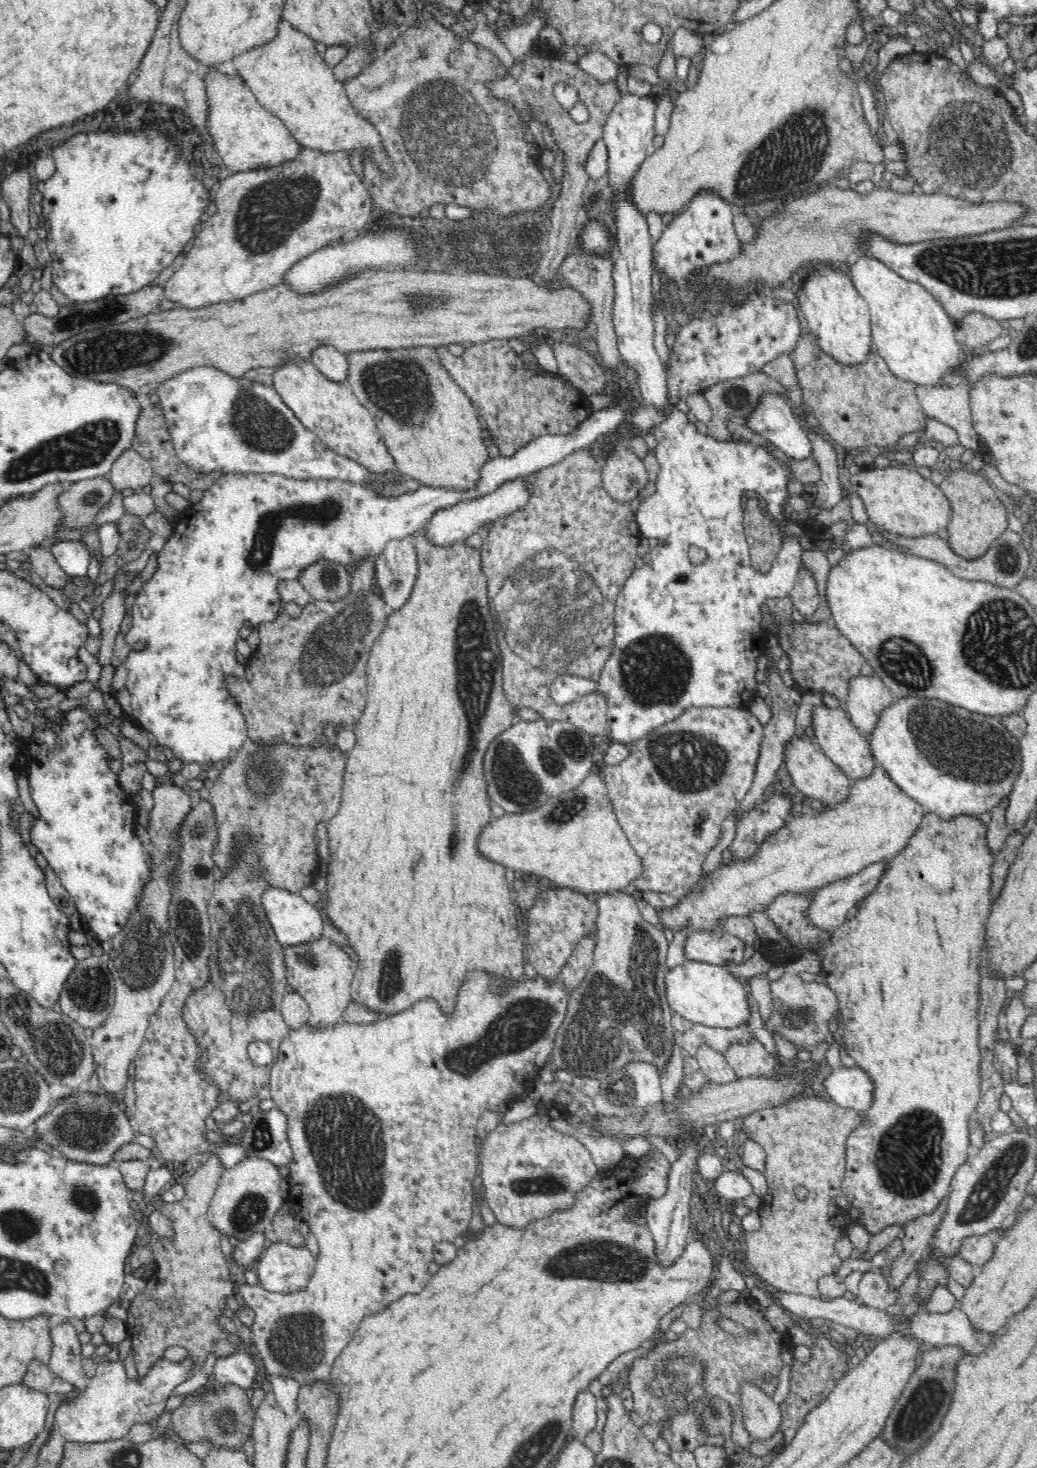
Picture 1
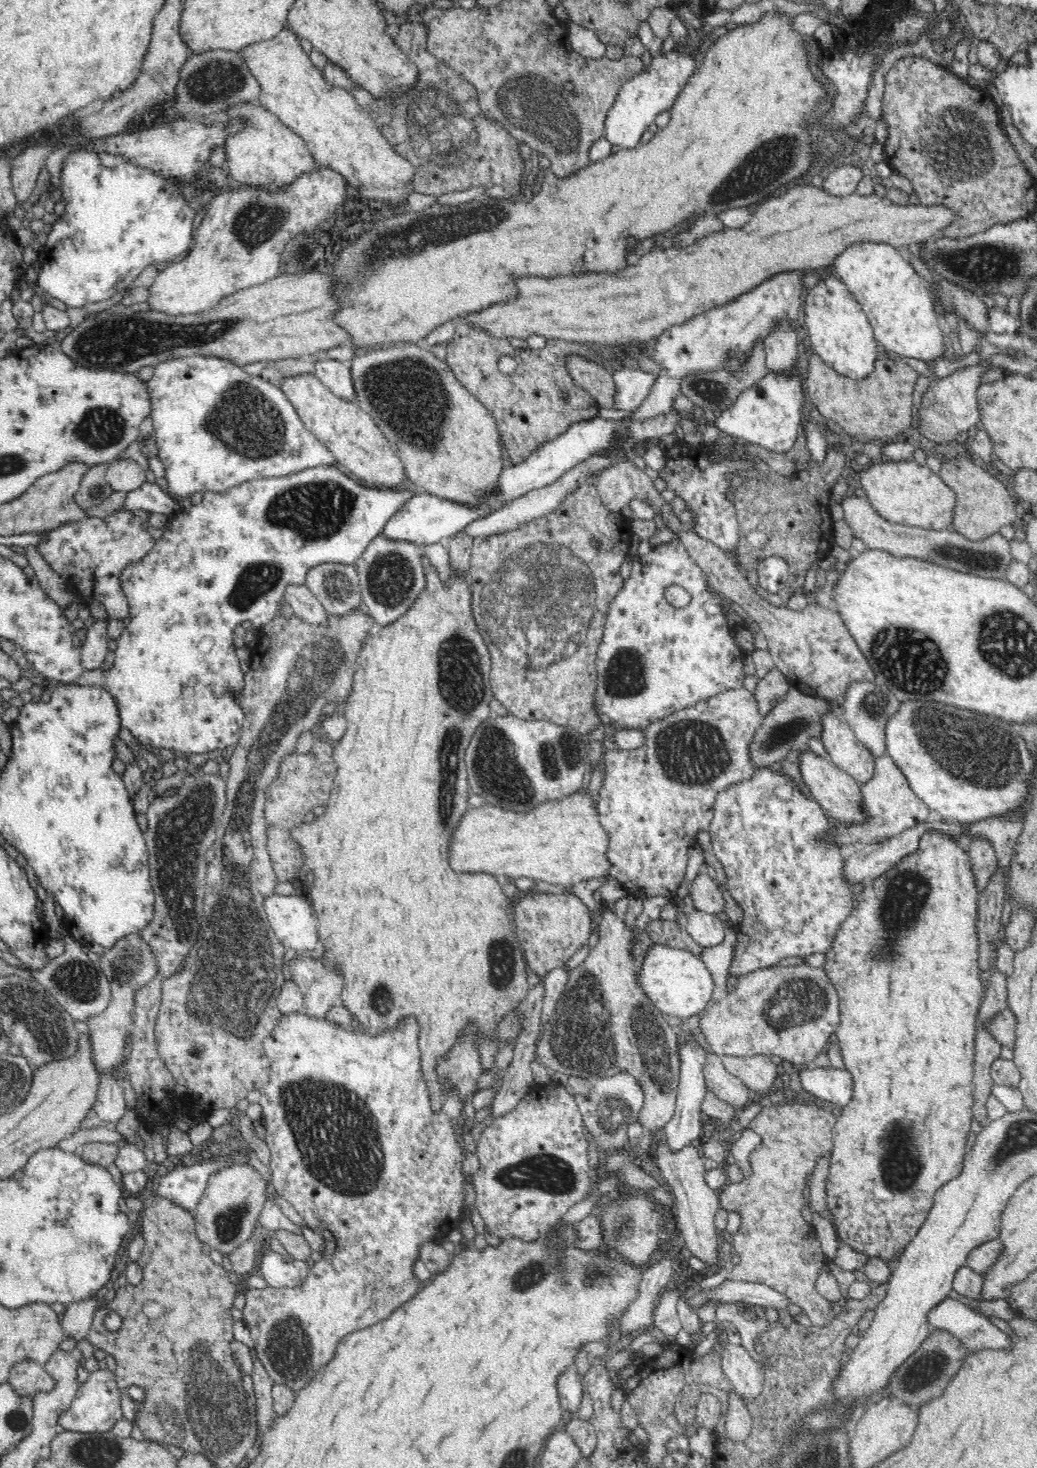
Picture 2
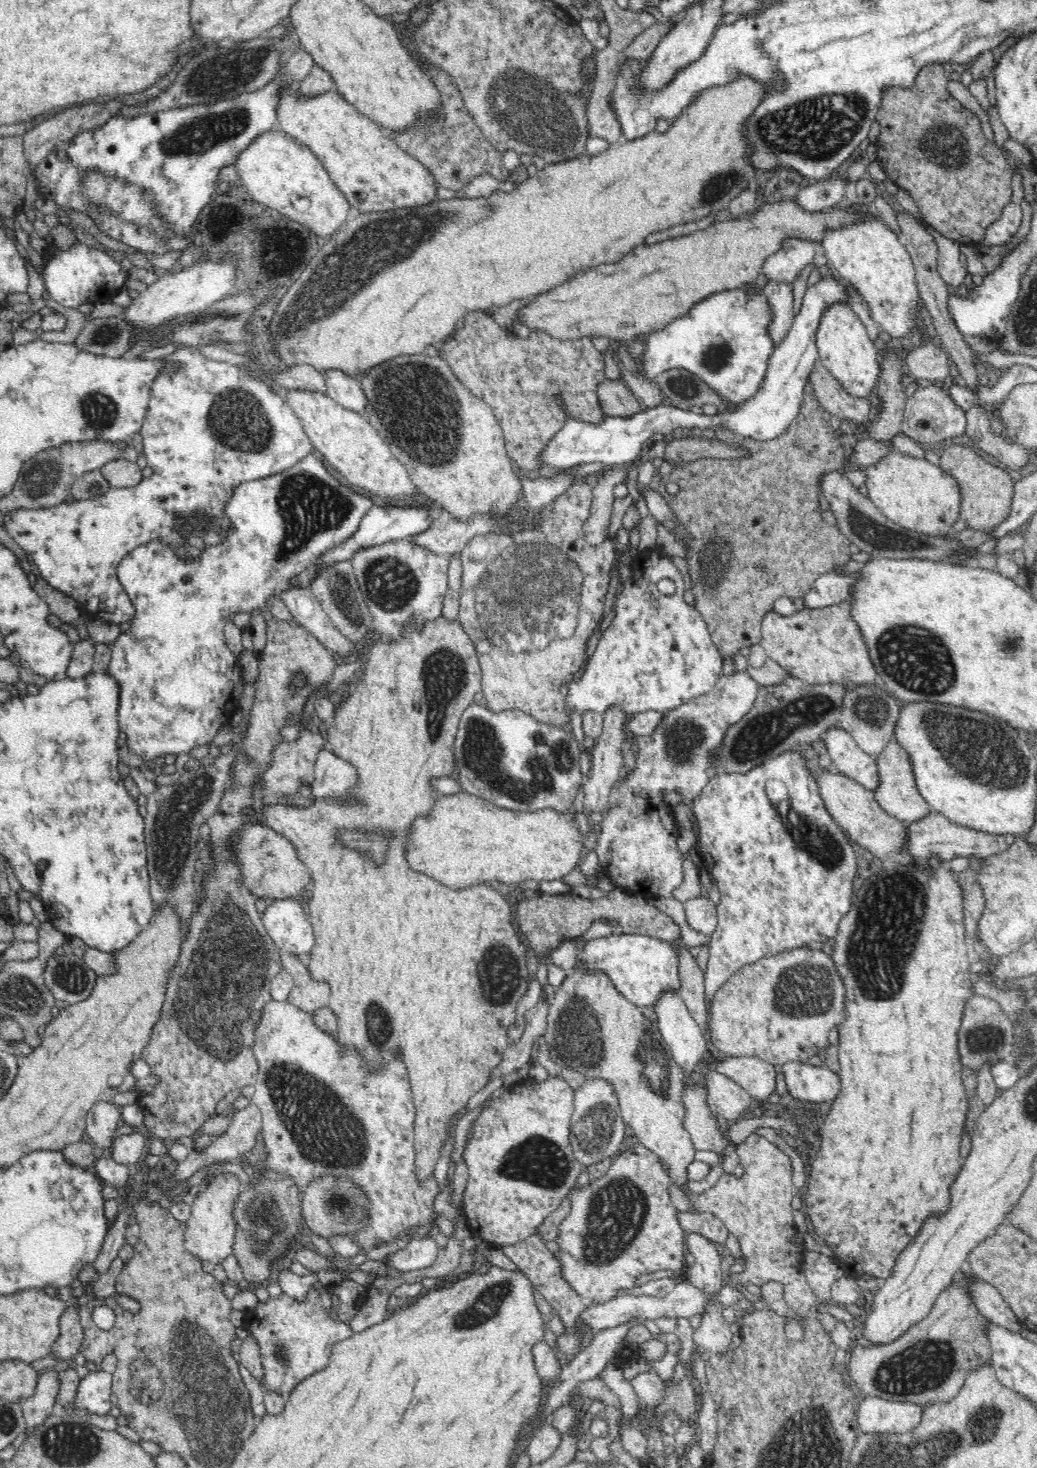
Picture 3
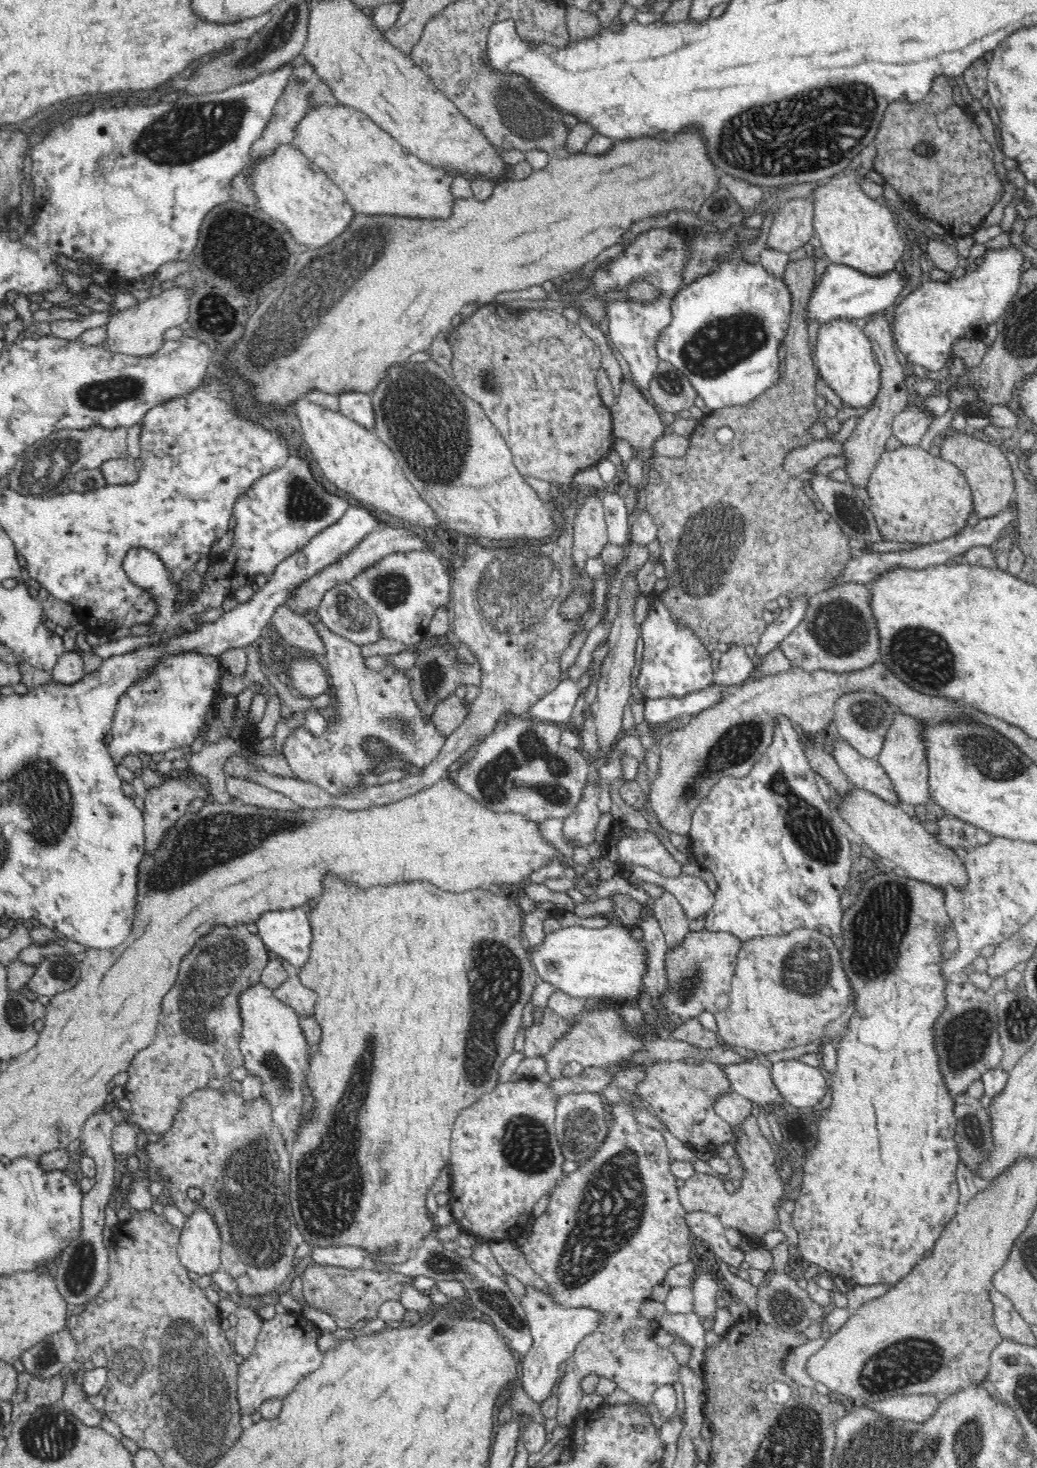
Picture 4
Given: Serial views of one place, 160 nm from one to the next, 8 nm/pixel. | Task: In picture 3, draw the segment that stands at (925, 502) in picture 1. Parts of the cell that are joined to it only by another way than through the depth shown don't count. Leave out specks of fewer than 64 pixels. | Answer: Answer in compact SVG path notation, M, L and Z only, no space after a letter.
M890 452L875 464L864 468L866 474L867 497L875 508L888 520L911 531L928 534L932 537L944 536L952 525L960 519L961 490L958 481L939 465L934 465L924 457L912 457L898 452Z

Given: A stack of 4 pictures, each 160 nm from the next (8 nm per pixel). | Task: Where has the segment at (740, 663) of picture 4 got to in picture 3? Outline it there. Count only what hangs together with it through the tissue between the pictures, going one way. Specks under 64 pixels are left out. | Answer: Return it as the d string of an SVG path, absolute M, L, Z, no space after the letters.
M747 671L722 675L709 693L698 696L664 714L651 735L637 736L638 755L635 756L636 768L630 769L625 778L619 777L612 785L608 804L603 808L601 830L595 847L599 865L603 873L628 893L642 898L672 900L674 890L680 886L684 878L684 862L676 840L678 825L672 806L664 801L662 792L679 792L691 801L698 796L700 790L708 784L714 772L712 754L722 745L722 738L728 726L740 722L754 707L759 686Z

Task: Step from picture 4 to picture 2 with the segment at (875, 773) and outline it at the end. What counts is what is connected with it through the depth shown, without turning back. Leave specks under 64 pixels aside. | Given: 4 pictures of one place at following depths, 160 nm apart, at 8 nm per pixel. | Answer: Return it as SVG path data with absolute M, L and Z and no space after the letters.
M830 711L822 715L821 741L828 759L856 782L868 782L875 771L875 757L860 742L850 725Z

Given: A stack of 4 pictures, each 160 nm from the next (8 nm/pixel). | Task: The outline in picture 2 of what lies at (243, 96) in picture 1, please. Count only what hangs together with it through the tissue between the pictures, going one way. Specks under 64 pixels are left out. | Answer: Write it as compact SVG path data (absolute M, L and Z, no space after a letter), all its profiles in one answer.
M242 103L223 112L224 117L236 114L245 118L245 125L225 140L226 160L229 174L236 184L260 187L277 193L285 189L298 176L318 172L320 166L311 155L303 138L288 128L276 115L260 104Z

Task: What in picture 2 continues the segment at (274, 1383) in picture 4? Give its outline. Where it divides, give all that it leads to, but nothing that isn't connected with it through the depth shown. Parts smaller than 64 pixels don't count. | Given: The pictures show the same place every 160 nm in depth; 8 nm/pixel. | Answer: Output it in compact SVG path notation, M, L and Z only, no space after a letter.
M290 1012L283 1014L275 1023L274 1030L264 1039L266 1058L269 1059L270 1070L268 1078L259 1086L259 1104L262 1107L262 1124L266 1128L264 1141L271 1152L269 1168L271 1173L272 1186L280 1196L294 1206L298 1214L304 1220L305 1226L317 1232L325 1240L328 1246L322 1252L322 1261L313 1264L309 1269L308 1276L301 1285L290 1288L272 1288L270 1286L262 1289L250 1287L245 1293L246 1303L243 1308L243 1320L250 1329L256 1355L264 1366L266 1373L273 1382L285 1384L295 1392L305 1388L308 1382L312 1381L322 1366L329 1364L337 1350L337 1345L342 1338L373 1326L377 1322L388 1318L392 1311L403 1302L409 1301L424 1286L424 1283L414 1277L412 1264L419 1258L422 1245L428 1242L438 1241L443 1235L454 1230L460 1225L462 1212L464 1212L464 1171L462 1164L466 1158L464 1148L458 1145L455 1131L458 1127L464 1126L465 1115L462 1114L462 1106L468 1100L470 1094L475 1094L476 1082L484 1073L480 1053L478 1053L478 1027L465 1028L461 1039L437 1062L437 1076L445 1078L451 1087L443 1096L441 1109L434 1112L432 1101L428 1094L428 1085L422 1077L422 1063L420 1063L420 1047L418 1046L418 1030L420 1024L416 1018L406 1018L404 1022L398 1022L398 1028L384 1030L382 1034L366 1034L366 1031L358 1031L356 1028L344 1028L328 1019L310 1017L304 1012Z

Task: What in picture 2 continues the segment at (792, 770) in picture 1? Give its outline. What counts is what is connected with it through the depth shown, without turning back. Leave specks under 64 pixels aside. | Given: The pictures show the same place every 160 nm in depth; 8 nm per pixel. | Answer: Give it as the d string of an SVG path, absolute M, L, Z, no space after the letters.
M810 749L801 751L799 768L811 798L818 802L824 812L844 825L857 825L867 820L863 809L861 785L852 776L838 768L827 756L816 755Z

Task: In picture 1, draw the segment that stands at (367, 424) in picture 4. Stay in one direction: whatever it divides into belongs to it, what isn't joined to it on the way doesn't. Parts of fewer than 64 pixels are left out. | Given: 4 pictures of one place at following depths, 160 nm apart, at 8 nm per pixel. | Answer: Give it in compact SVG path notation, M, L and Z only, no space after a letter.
M330 345L317 346L310 360L321 374L331 382L346 382L349 374L349 362L345 355Z

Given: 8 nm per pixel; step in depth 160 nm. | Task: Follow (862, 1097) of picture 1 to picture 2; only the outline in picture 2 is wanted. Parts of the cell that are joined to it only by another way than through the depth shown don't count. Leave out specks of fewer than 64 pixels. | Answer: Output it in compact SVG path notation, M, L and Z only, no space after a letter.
M812 1066L799 1077L802 1088L821 1100L828 1100L840 1107L852 1100L852 1075L846 1069Z

